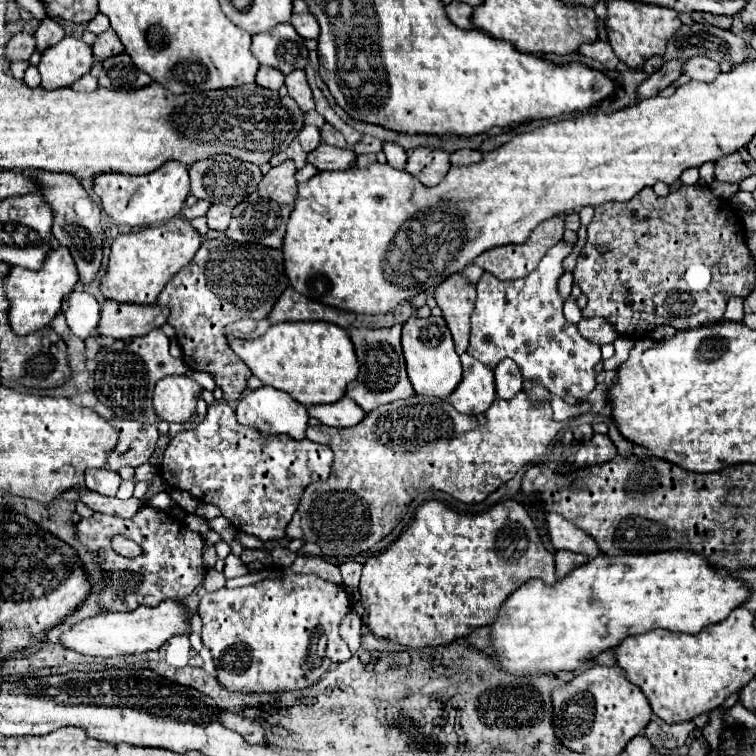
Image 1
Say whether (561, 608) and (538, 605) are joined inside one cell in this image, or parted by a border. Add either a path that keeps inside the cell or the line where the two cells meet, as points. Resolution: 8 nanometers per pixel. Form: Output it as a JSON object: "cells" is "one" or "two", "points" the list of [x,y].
{"cells":"one","points":[[550,601]]}

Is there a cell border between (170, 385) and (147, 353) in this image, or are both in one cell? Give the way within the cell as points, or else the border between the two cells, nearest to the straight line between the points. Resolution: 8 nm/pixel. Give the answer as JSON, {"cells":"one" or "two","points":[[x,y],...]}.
{"cells":"two","points":[[159,422],[156,419],[152,401],[157,382],[168,375],[186,374]]}

